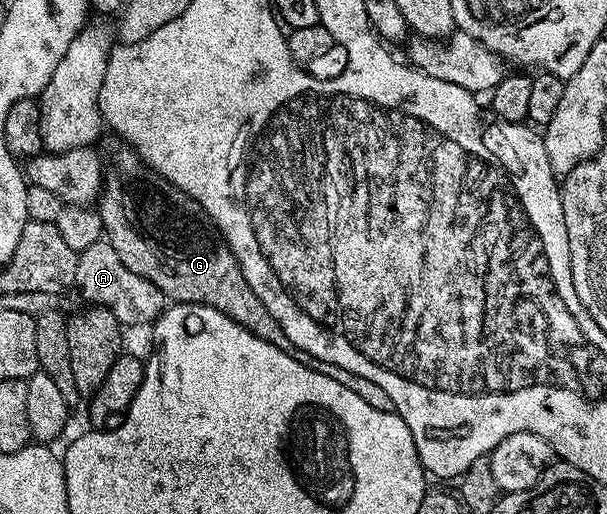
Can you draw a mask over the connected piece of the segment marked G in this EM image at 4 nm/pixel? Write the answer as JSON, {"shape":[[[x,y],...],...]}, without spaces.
{"shape":[[[117,137],[109,138],[103,138],[100,143],[104,162],[102,194],[96,210],[102,218],[105,242],[116,249],[120,261],[124,261],[132,273],[140,273],[152,281],[152,285],[156,285],[156,289],[160,289],[171,304],[208,305],[224,313],[224,317],[232,317],[232,321],[248,329],[248,333],[276,345],[276,349],[288,352],[293,359],[300,361],[300,365],[308,365],[316,369],[316,373],[324,373],[324,377],[340,381],[344,389],[352,389],[352,393],[368,401],[372,409],[394,411],[392,397],[388,397],[388,393],[384,393],[376,381],[368,381],[368,377],[340,369],[340,365],[320,361],[312,357],[312,353],[304,353],[304,349],[292,345],[284,329],[280,329],[280,321],[268,313],[264,301],[260,301],[260,297],[252,293],[252,285],[244,281],[244,273],[232,249],[200,204],[153,171],[127,143]]]}

